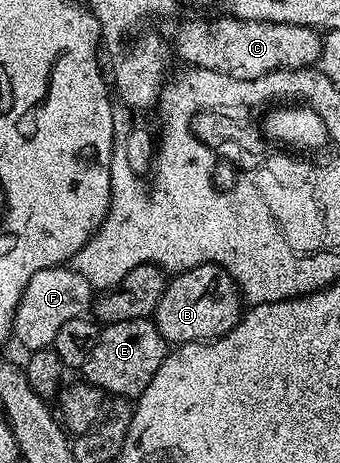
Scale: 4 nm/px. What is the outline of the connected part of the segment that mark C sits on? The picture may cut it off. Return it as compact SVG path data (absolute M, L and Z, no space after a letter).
M221 17L215 22L194 18L175 28L172 50L177 57L179 54L186 61L187 67L215 70L225 76L236 77L237 80L256 80L273 70L313 67L322 51L319 31L307 26Z

